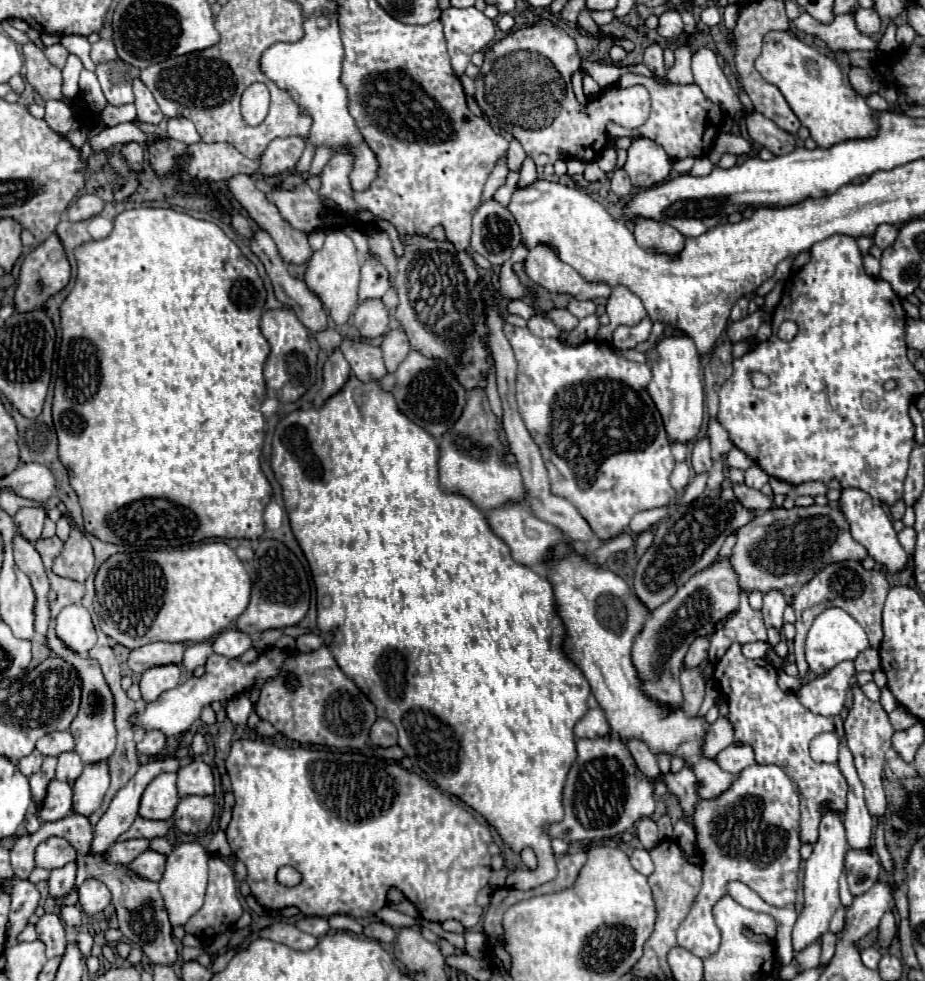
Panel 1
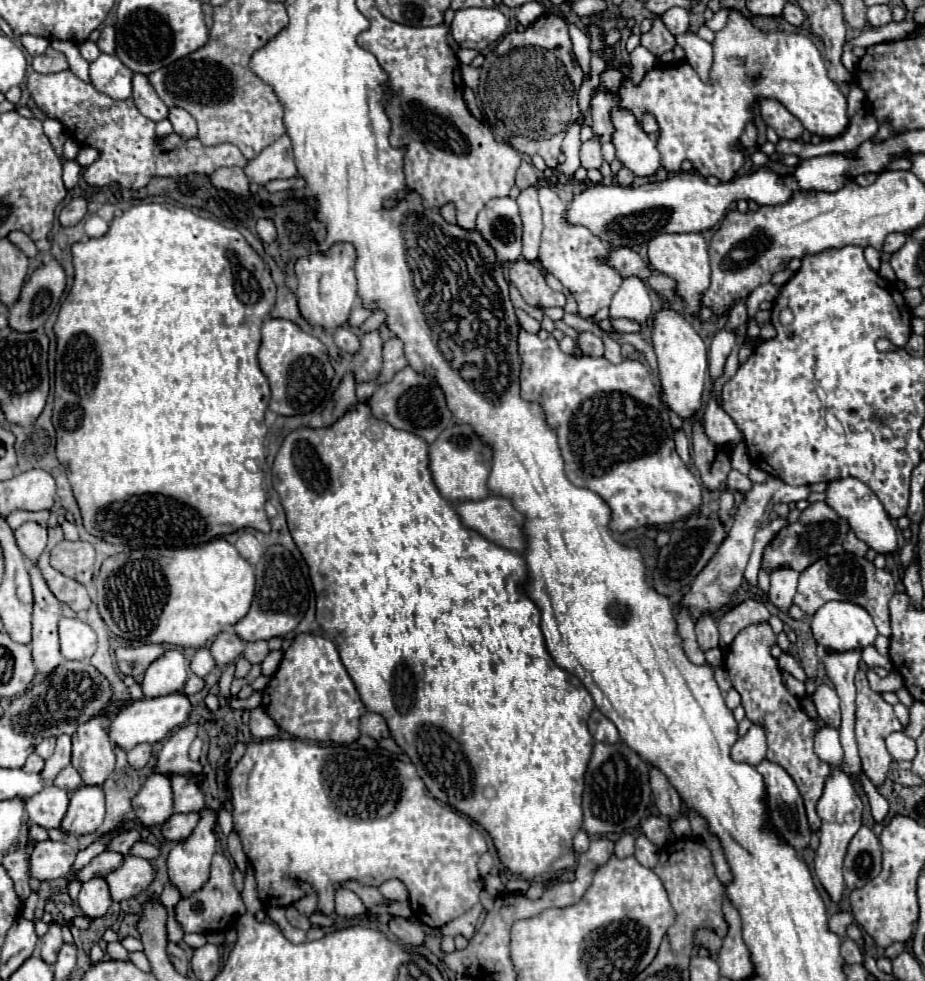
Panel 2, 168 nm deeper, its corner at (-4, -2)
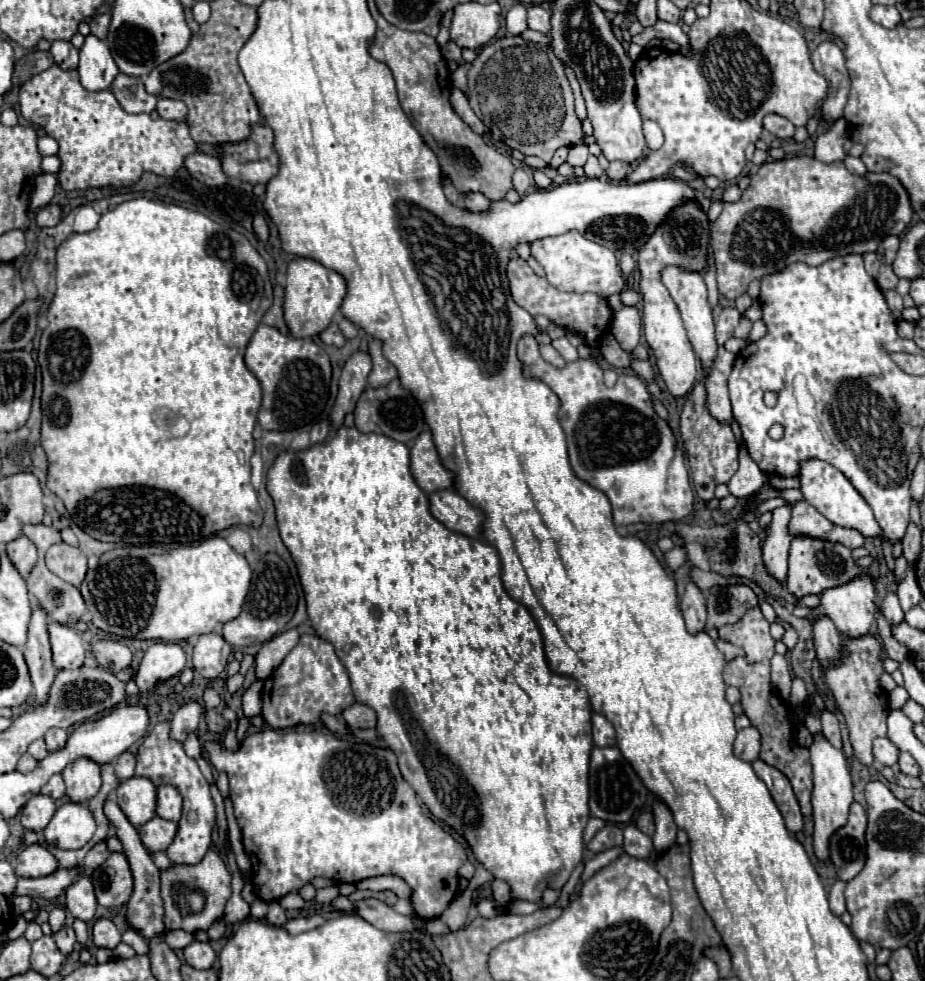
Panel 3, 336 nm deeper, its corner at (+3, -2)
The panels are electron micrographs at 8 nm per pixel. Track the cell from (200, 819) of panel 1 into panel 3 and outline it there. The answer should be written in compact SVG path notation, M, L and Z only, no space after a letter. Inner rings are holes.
M154 816L138 832L140 832L142 844L150 852L164 852L172 844L172 840L174 840L174 836L178 832L178 824L170 822L170 820L164 820L160 816Z

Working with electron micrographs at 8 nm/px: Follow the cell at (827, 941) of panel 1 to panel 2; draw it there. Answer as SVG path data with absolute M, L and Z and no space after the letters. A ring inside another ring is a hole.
M839 910L839 912L835 912L835 914L831 916L829 926L831 926L831 930L833 930L835 934L845 936L845 928L847 928L851 922L853 922L853 914L847 912L847 910Z

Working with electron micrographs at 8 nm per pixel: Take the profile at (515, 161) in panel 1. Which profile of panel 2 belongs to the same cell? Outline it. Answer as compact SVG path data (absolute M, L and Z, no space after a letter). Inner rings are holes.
M525 162L521 164L521 168L517 170L517 188L519 190L525 190L529 186L535 186L537 184L537 172L535 172L535 166L531 162Z

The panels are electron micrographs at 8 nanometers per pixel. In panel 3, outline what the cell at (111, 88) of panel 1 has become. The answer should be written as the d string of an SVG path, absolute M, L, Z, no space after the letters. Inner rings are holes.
M86 36L86 42L80 50L80 84L88 92L100 92L110 90L114 78L118 76L118 66L108 50L108 44L104 40L98 40L96 36Z

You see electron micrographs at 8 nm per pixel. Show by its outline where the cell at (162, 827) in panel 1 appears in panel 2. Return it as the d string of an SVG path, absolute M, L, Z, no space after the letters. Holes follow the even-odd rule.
M127 830L127 832L119 832L117 836L113 836L107 842L107 850L111 852L119 852L119 854L127 854L129 848L139 840L139 832L137 830Z

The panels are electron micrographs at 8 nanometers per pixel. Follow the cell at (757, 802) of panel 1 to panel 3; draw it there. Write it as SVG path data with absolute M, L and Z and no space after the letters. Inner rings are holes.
M762 760L752 762L752 768L758 774L758 778L762 778L764 784L768 786L768 790L770 790L770 794L772 794L778 810L784 816L786 828L792 834L800 832L802 830L802 814L800 814L800 806L798 806L798 800L796 800L796 796L792 792L792 786L790 786L788 778L780 770L768 766Z

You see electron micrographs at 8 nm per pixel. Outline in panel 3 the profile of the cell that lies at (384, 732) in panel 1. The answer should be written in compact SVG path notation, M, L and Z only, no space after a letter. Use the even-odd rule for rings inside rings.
M352 704L342 712L350 728L376 728L376 712L364 704Z

